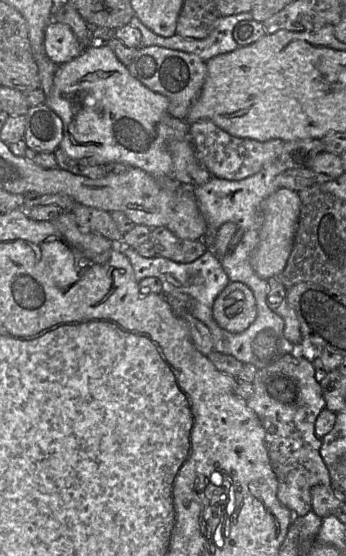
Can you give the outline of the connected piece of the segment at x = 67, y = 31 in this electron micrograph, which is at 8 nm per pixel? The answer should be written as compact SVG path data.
M54 20L45 29L44 47L46 55L55 65L65 64L83 52L70 27Z

